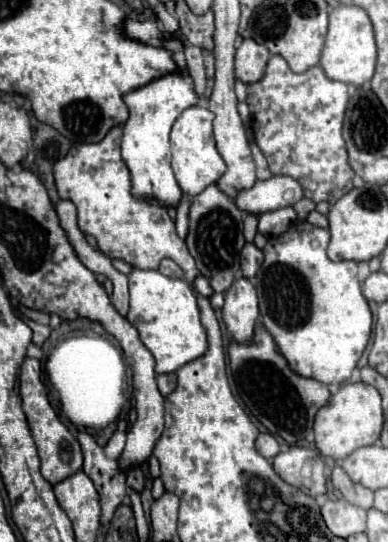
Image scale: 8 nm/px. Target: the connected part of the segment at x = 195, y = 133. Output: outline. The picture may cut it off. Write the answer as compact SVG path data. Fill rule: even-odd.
M192 106L184 110L172 126L170 144L172 144L172 170L184 194L196 196L210 184L214 184L226 170L222 156L216 150L214 134L212 134L212 120L214 114L208 108Z

